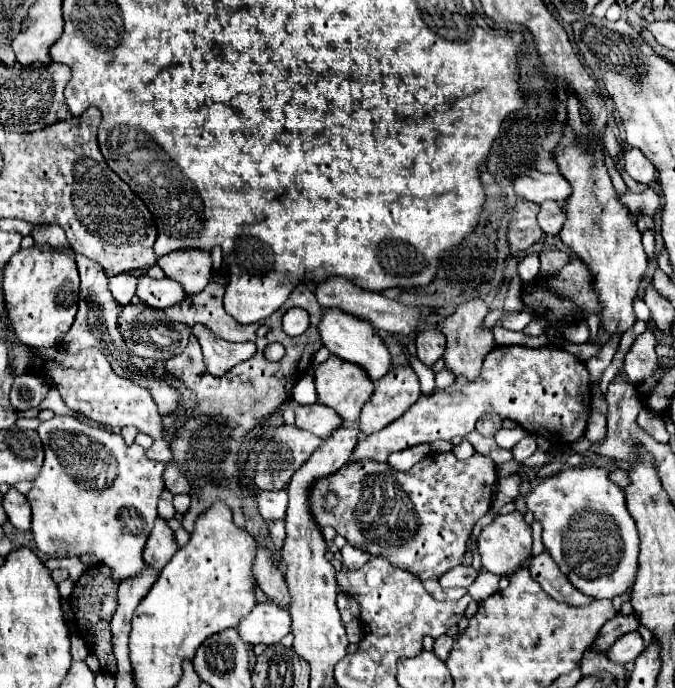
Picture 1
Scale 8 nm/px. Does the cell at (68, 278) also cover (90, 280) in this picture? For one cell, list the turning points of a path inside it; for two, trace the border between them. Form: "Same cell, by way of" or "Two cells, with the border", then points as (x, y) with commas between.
Two cells, with the border (71, 327), (73, 326), (78, 311), (80, 291), (80, 275), (77, 269), (77, 264), (75, 263), (74, 255), (72, 254), (73, 251)

